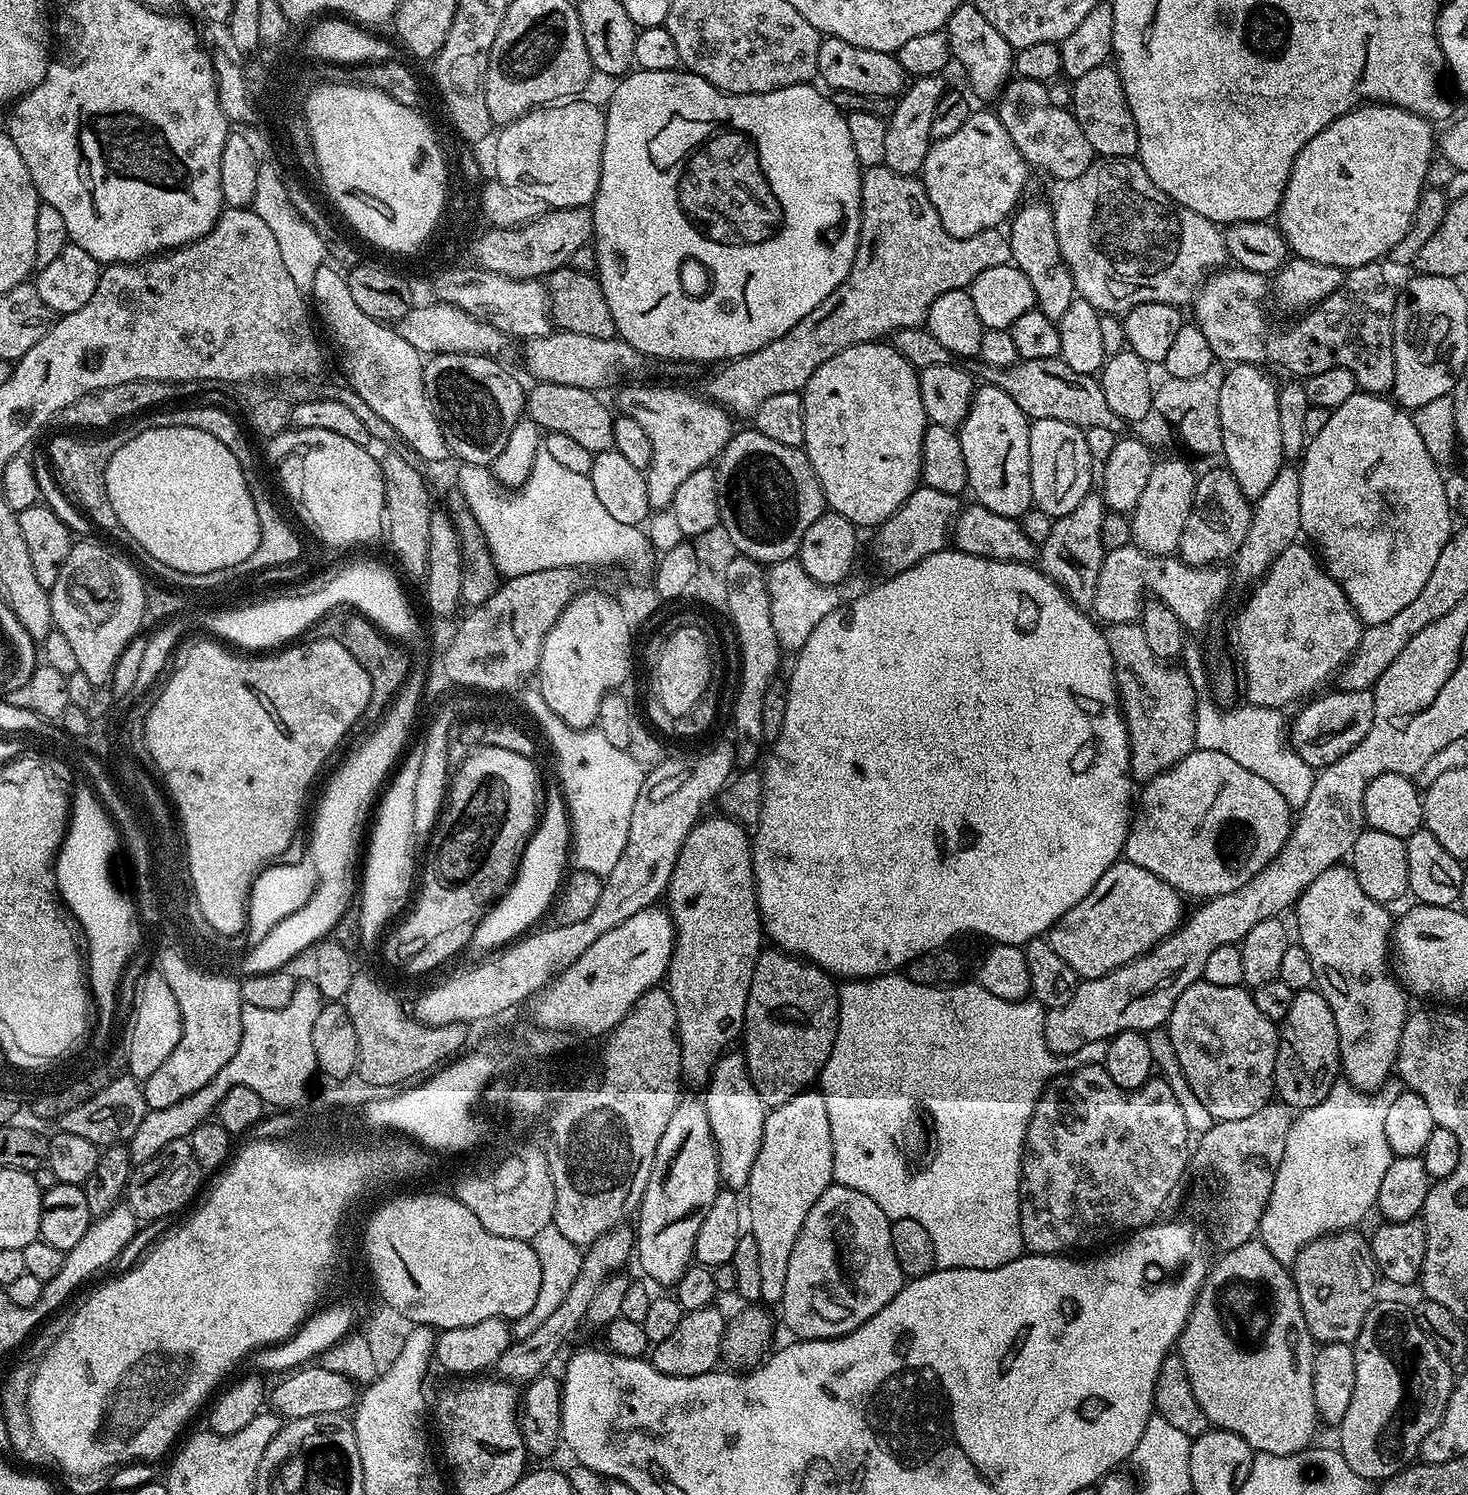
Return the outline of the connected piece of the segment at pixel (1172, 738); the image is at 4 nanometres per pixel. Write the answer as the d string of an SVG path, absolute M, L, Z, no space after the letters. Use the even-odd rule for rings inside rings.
M1139 623L1113 624L1107 629L1106 635L1110 654L1114 658L1116 691L1120 694L1124 723L1128 725L1128 745L1132 751L1130 772L1137 781L1147 782L1182 762L1182 758L1186 758L1186 754L1190 754L1196 748L1194 722L1198 694L1183 667L1169 666L1156 657L1154 650L1150 650L1146 634L1141 630Z

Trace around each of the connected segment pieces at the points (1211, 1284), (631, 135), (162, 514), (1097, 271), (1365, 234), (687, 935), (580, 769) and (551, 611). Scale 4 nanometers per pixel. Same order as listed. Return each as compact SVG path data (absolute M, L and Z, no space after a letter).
M1258 1238L1242 1242L1242 1246L1229 1248L1223 1253L1220 1261L1213 1263L1208 1270L1208 1277L1200 1287L1198 1298L1192 1307L1190 1318L1184 1329L1180 1331L1178 1355L1182 1358L1182 1366L1186 1366L1186 1378L1190 1378L1190 1390L1194 1390L1194 1398L1198 1398L1198 1406L1202 1406L1202 1414L1206 1414L1209 1425L1224 1428L1228 1432L1238 1434L1238 1438L1246 1438L1253 1453L1265 1452L1289 1456L1295 1452L1303 1452L1313 1443L1316 1436L1316 1420L1318 1424L1318 1409L1312 1379L1316 1373L1317 1345L1314 1343L1310 1330L1306 1326L1306 1318L1302 1314L1302 1306L1298 1302L1298 1290L1292 1280L1291 1271L1266 1250L1266 1246Z
M643 70L633 71L625 75L619 81L620 84L612 92L612 97L608 100L608 108L604 112L604 121L606 122L606 138L602 146L602 174L598 182L596 196L590 205L592 210L592 234L594 245L597 252L597 270L595 275L602 286L602 294L606 294L606 303L610 305L610 314L614 314L614 326L616 327L616 336L625 340L634 350L638 350L645 358L652 356L657 362L666 360L686 360L697 366L703 364L715 365L717 362L727 362L736 360L739 356L754 354L754 350L762 350L774 338L782 338L790 326L798 326L818 302L825 300L841 282L850 274L850 266L854 262L856 247L860 241L860 178L862 169L858 158L854 154L854 142L850 142L850 126L848 117L840 112L834 106L834 102L816 89L812 84L795 84L786 86L782 90L770 90L769 92L747 92L746 94L730 94L714 87L706 78L696 76L687 70L673 70L671 72L645 72Z
M190 426L145 427L140 431L129 435L106 466L104 485L117 525L125 528L158 562L186 574L209 574L225 565L245 562L259 544L260 513L251 500L242 466L232 459L228 447L218 442L214 434Z
M1106 156L1093 159L1091 166L1083 174L1078 174L1078 178L1065 180L1059 185L1060 193L1056 200L1051 201L1052 213L1054 214L1054 234L1058 234L1058 246L1062 250L1062 258L1074 278L1077 297L1090 306L1094 306L1101 314L1126 314L1134 306L1142 306L1146 302L1162 302L1163 304L1174 304L1177 306L1191 305L1196 299L1196 293L1200 291L1200 285L1208 279L1213 269L1220 270L1225 267L1228 260L1228 251L1224 245L1224 233L1217 225L1212 224L1202 214L1194 214L1194 210L1186 210L1174 198L1170 198L1146 174L1146 170L1141 166L1139 159L1130 156Z
M1369 102L1361 107L1353 108L1344 116L1339 116L1329 128L1322 130L1314 138L1310 138L1310 142L1306 142L1306 146L1302 146L1302 150L1294 162L1284 197L1280 203L1280 210L1274 217L1280 233L1286 238L1289 249L1299 259L1345 270L1360 268L1363 264L1375 264L1383 261L1383 256L1385 259L1391 253L1392 248L1398 246L1398 242L1402 242L1402 238L1411 230L1412 222L1416 219L1416 208L1420 205L1420 193L1426 187L1424 179L1428 176L1428 163L1431 162L1432 152L1434 156L1434 149L1438 144L1437 133L1432 133L1432 128L1433 125L1418 114L1396 108L1392 104Z
M723 814L707 816L697 820L686 842L682 842L666 893L666 911L676 928L676 945L668 967L666 987L676 1007L683 1079L700 1086L707 1085L712 1067L735 1045L732 1044L735 1040L737 1043L741 1039L750 982L762 951L762 917L760 903L756 900L756 879L752 873L749 829Z
M532 687L530 696L540 709L534 716L535 723L544 727L552 748L556 751L556 764L560 767L558 784L563 791L563 796L568 805L568 814L571 817L571 849L570 856L575 862L575 867L581 872L589 872L601 878L608 876L610 870L622 858L622 850L626 850L626 838L630 834L630 814L634 814L634 802L638 798L638 790L642 790L642 782L646 775L645 769L631 757L628 749L618 749L600 730L591 728L571 728L550 710L546 698L540 693L539 687Z
M555 567L554 570L507 577L496 591L480 606L471 609L461 622L439 662L430 662L427 669L425 693L436 698L451 688L469 688L485 693L507 694L516 689L530 674L539 669L542 642L561 616L562 610L582 590L581 573L575 568Z

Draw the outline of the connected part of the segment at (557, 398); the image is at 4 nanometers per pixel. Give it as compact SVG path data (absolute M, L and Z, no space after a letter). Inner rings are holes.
M535 383L527 391L525 407L529 419L547 433L556 432L574 438L593 454L614 448L614 412L611 412L591 388L562 386L561 383Z

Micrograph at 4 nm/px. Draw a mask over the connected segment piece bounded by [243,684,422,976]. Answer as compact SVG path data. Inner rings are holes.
M412 684L408 692L396 693L395 700L384 713L384 721L378 726L376 740L372 740L372 744L368 744L368 748L360 752L360 756L352 756L352 760L344 764L344 772L340 772L340 776L332 780L332 788L328 788L328 796L324 796L324 808L320 808L320 824L316 824L316 864L320 864L320 888L310 894L310 902L306 902L302 910L290 914L290 918L282 918L282 922L278 922L278 927L271 934L266 934L262 942L251 945L243 953L243 971L247 975L257 976L263 972L288 968L295 956L302 955L304 951L305 955L325 939L331 933L328 931L347 914L348 907L351 904L353 907L354 897L358 892L362 849L366 844L366 825L385 787L384 779L392 767L392 771L397 767L405 751L408 731L418 719L418 712L412 709L412 704L418 708L422 704L422 698L416 694L416 684Z

